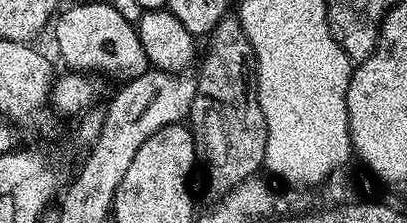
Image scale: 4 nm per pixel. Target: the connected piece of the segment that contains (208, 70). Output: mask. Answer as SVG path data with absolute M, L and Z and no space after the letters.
M224 17L209 36L211 48L203 61L203 69L197 74L195 96L189 116L191 136L195 139L195 153L198 162L204 163L203 171L207 174L207 187L222 197L229 194L234 187L241 185L241 181L252 178L255 170L263 167L265 157L265 141L267 140L267 126L265 113L261 113L259 104L259 90L255 84L255 54L251 43L247 40L245 29L241 29L238 18Z

